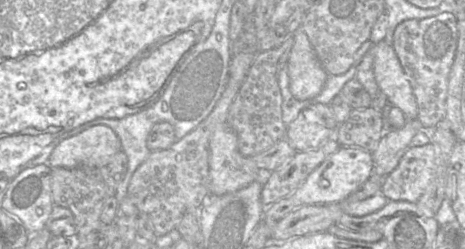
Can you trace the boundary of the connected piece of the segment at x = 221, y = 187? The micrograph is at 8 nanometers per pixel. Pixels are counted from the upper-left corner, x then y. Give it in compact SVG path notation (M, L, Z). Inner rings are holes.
M228 124L213 132L209 142L211 193L232 193L255 180L265 184L271 172L259 169L250 158L239 152L237 135Z

